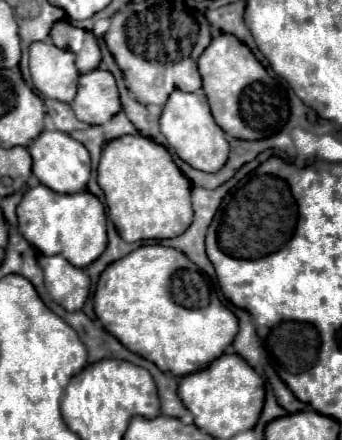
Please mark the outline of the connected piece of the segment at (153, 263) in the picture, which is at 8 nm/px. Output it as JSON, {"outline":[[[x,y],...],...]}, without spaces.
{"outline":[[[142,245],[110,263],[96,285],[94,311],[104,329],[128,351],[178,377],[204,369],[238,333],[238,319],[222,307],[196,265],[178,249],[164,245]]]}

